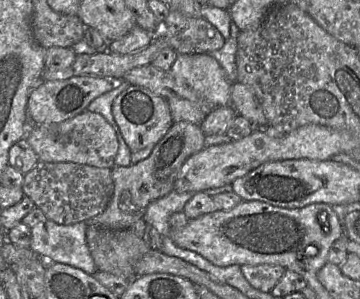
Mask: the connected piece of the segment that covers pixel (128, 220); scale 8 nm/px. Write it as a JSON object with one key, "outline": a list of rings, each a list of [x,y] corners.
{"outline":[[[186,121],[173,123],[163,138],[153,146],[148,158],[127,167],[114,166],[111,169],[114,183],[113,195],[106,209],[86,221],[109,229],[127,229],[141,219],[148,205],[173,190],[175,180],[184,162],[192,155],[203,150],[206,135],[199,124]]]}

